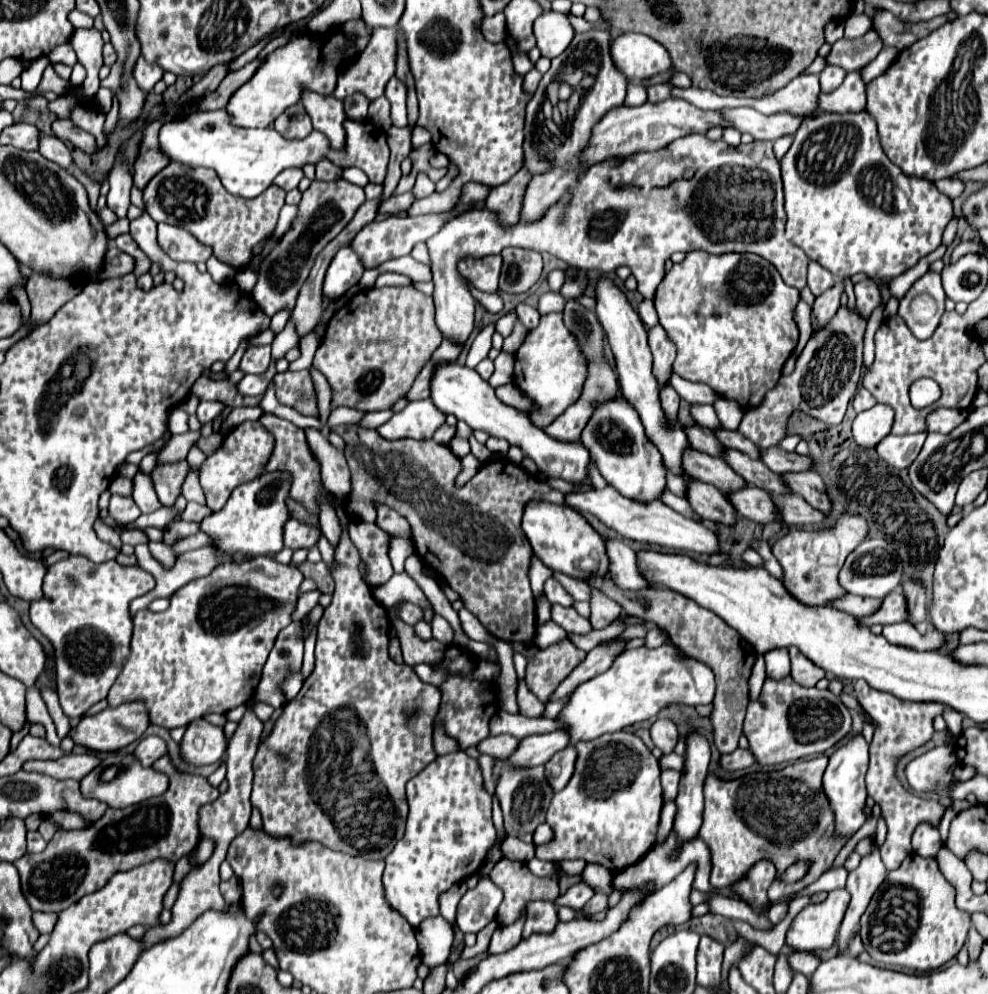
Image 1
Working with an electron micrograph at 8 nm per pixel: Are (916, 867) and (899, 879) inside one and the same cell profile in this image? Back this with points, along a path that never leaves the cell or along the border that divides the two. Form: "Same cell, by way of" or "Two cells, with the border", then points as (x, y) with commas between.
Same cell, by way of (907, 875)

